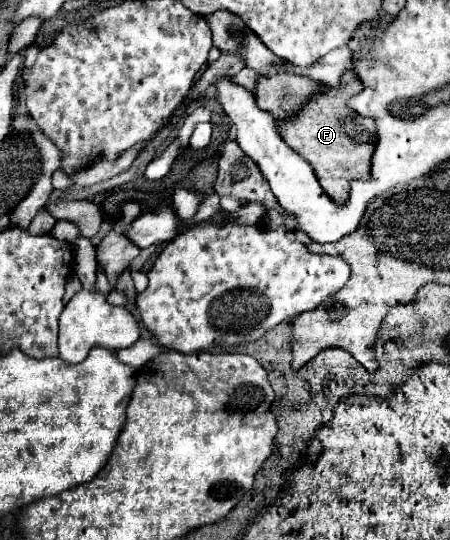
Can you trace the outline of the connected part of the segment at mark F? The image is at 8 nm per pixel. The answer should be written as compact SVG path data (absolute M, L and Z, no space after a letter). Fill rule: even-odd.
M345 72L341 88L327 88L323 94L313 96L293 120L279 122L283 140L313 166L319 184L323 186L325 194L333 198L333 202L345 202L345 198L349 198L349 182L369 178L373 146L377 144L375 122L371 118L355 118L357 112L349 110L347 106L347 100L359 92L361 80L357 74Z

